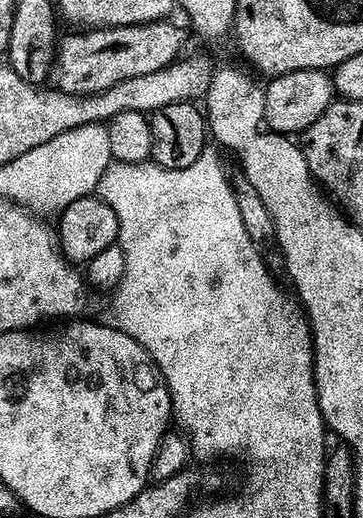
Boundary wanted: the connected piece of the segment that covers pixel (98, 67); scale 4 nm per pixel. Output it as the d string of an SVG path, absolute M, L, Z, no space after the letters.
M168 21L152 22L150 26L120 26L114 30L92 30L90 32L73 32L73 35L62 41L59 46L59 57L55 62L57 74L56 89L62 94L78 94L88 96L107 92L127 80L135 80L139 76L151 76L151 72L159 72L163 63L172 64L182 57L181 49L185 46L185 34L177 26L169 26Z

